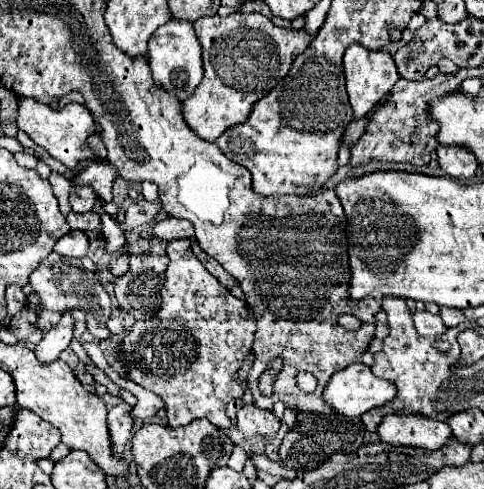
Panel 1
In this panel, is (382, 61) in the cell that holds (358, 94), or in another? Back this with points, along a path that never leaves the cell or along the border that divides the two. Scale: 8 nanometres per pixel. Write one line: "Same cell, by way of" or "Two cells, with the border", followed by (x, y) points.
Same cell, by way of (362, 97)

